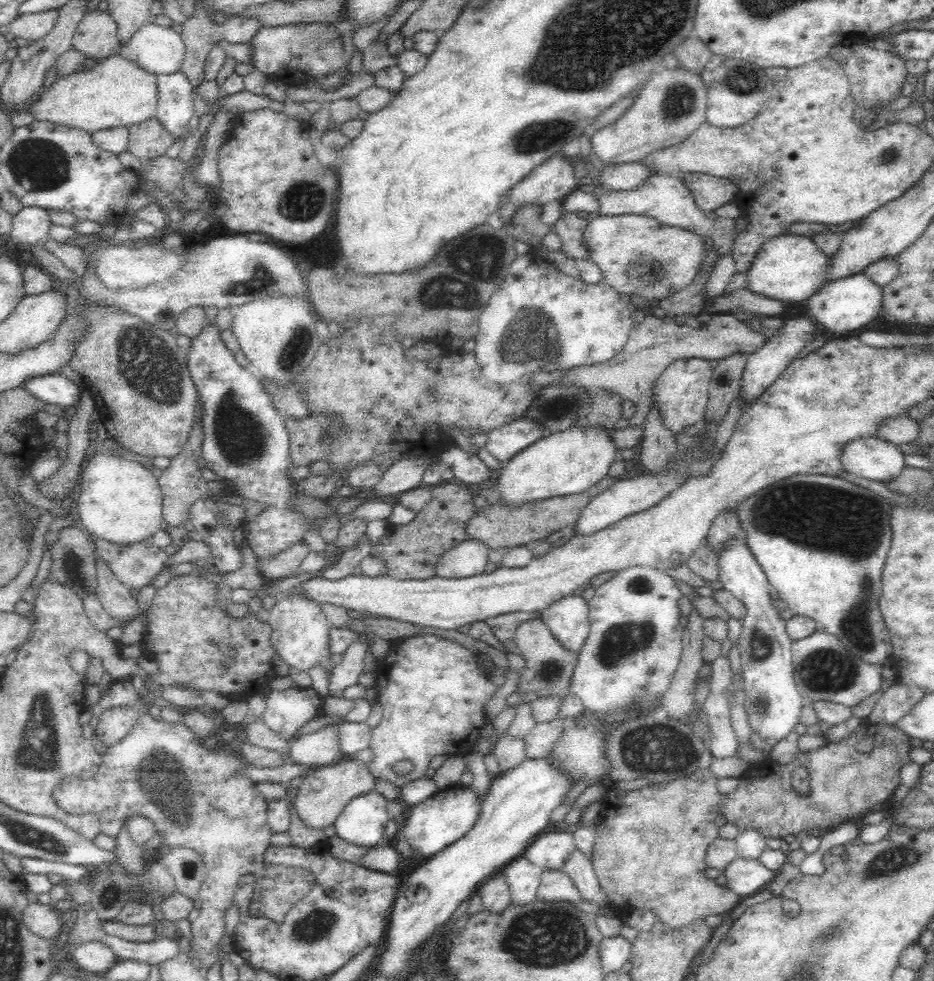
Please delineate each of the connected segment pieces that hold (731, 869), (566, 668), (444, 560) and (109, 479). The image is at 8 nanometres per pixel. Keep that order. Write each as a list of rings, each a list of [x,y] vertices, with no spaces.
[[[736,857],[724,867],[727,887],[738,897],[748,897],[767,885],[776,871],[766,868],[759,859]]]
[[[539,618],[528,620],[520,624],[514,636],[514,643],[522,651],[522,657],[526,660],[526,666],[520,672],[518,684],[518,693],[520,695],[535,692],[538,698],[552,698],[558,696],[565,698],[570,695],[570,684],[576,664],[578,664],[579,653],[566,651],[552,632],[546,627],[546,624]]]
[[[466,539],[446,550],[434,565],[440,578],[466,578],[482,574],[488,564],[488,545],[478,539]]]
[[[96,454],[85,463],[80,486],[75,514],[78,525],[89,535],[114,544],[134,544],[149,541],[162,528],[164,498],[156,476],[140,463]]]

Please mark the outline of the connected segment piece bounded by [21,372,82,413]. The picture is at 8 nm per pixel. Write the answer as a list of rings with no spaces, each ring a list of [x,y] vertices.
[[[59,372],[30,377],[21,387],[46,404],[58,405],[61,413],[70,406],[77,407],[82,390],[82,385],[76,385]]]

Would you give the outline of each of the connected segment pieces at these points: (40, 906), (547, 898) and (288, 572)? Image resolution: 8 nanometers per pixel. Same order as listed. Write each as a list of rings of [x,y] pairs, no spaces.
[[[46,899],[29,904],[24,908],[23,923],[42,938],[50,939],[58,936],[62,930],[63,920],[59,912]]]
[[[544,869],[537,889],[537,900],[541,902],[568,902],[578,907],[582,902],[573,880],[561,869]]]
[[[300,540],[298,544],[294,544],[292,548],[278,552],[278,556],[270,556],[270,558],[257,558],[257,568],[264,578],[283,579],[287,576],[298,575],[298,568],[302,564],[304,558],[309,553],[309,548],[305,541]]]

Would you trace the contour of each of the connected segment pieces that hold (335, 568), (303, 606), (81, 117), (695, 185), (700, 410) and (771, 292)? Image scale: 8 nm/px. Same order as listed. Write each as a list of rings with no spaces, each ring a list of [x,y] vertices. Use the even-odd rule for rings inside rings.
[[[365,534],[356,542],[356,545],[346,548],[338,555],[336,564],[328,564],[319,575],[331,581],[352,575],[352,570],[360,566],[360,562],[371,554],[371,548],[372,545]]]
[[[294,590],[292,594],[286,593],[278,597],[269,612],[267,622],[272,630],[270,638],[272,649],[289,668],[308,671],[312,667],[318,667],[323,661],[328,662],[331,658],[331,652],[329,652],[331,627],[320,605]]]
[[[125,54],[108,56],[97,61],[91,69],[83,69],[68,76],[57,76],[50,87],[25,107],[34,118],[84,130],[90,134],[98,130],[134,126],[157,113],[158,89],[156,75],[140,68]]]
[[[687,173],[682,176],[684,184],[691,190],[693,200],[705,214],[732,202],[736,196],[736,185],[721,177],[703,173]]]
[[[682,358],[670,364],[660,378],[656,378],[652,388],[654,405],[659,410],[664,425],[678,436],[686,426],[695,425],[705,418],[709,400],[709,384],[713,369],[709,361],[702,358]]]
[[[786,232],[764,242],[751,268],[746,272],[748,289],[771,299],[786,302],[808,300],[820,286],[827,283],[828,255],[812,241],[810,236]]]

